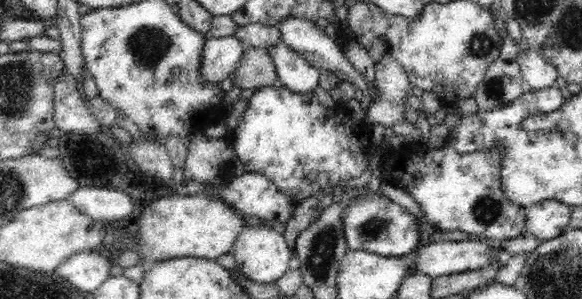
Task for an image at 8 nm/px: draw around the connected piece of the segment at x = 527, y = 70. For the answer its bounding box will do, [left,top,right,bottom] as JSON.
[517,48,557,90]

